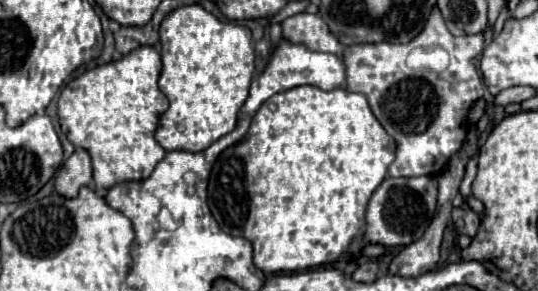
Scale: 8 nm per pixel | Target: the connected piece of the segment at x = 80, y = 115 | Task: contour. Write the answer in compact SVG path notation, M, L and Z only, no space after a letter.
M143 45L123 55L119 61L99 65L69 81L57 101L61 131L67 139L89 151L93 179L99 189L109 189L121 181L147 179L165 157L155 141L155 127L167 109L167 99L157 87L161 75L161 55L155 47Z

